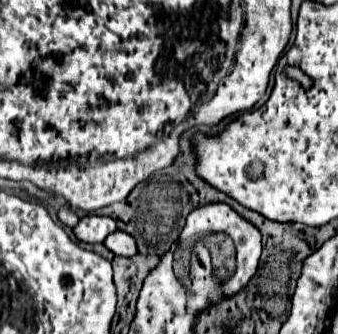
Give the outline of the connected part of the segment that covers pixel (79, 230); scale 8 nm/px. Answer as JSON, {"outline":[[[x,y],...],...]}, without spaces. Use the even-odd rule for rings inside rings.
{"outline":[[[87,215],[79,221],[79,225],[73,231],[75,231],[75,237],[83,243],[103,243],[107,235],[117,231],[117,225],[111,217]]]}

